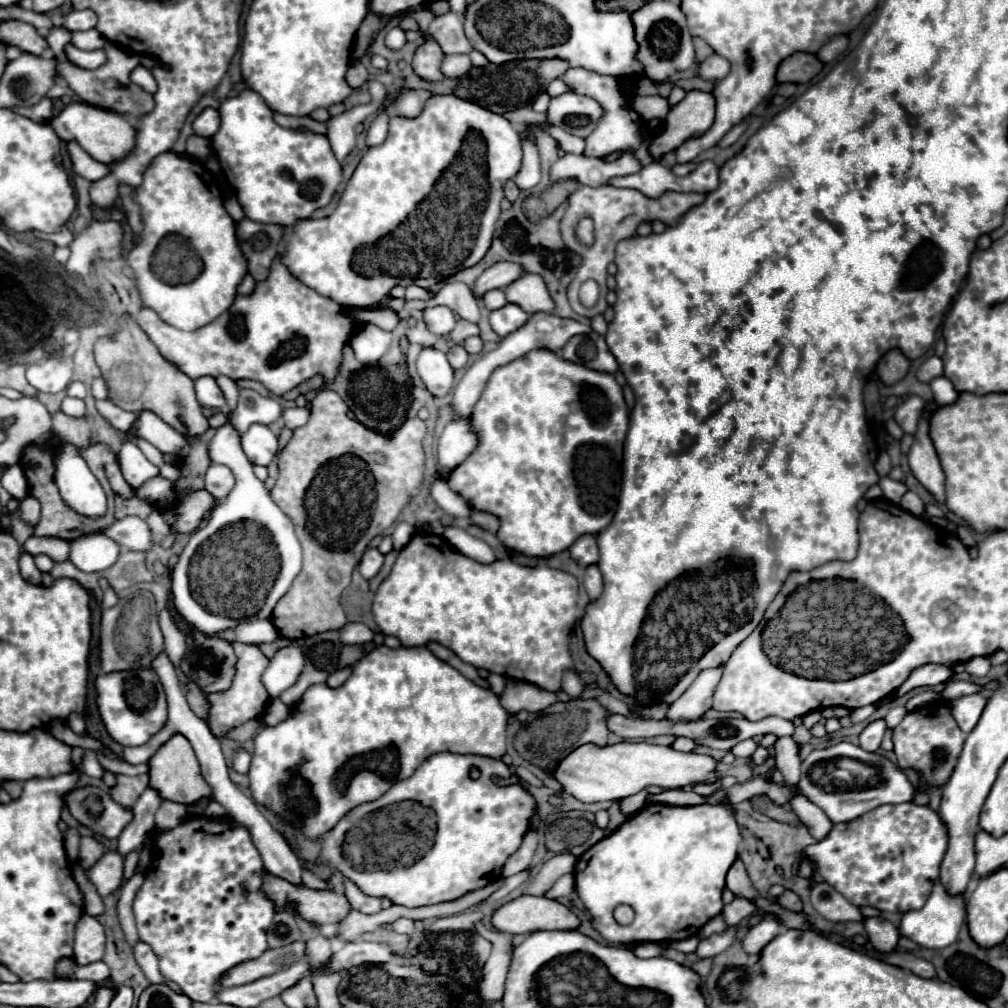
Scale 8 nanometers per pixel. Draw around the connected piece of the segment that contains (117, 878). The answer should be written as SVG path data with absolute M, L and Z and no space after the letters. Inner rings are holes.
M106 852L88 870L88 878L94 882L100 896L114 894L124 882L124 856L118 852Z

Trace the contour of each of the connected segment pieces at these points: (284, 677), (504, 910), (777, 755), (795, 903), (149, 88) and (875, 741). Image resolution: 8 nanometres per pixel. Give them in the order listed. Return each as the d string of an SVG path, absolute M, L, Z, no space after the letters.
M286 646L280 648L274 658L270 660L270 666L262 674L262 682L272 698L276 698L280 692L294 686L298 680L298 674L302 674L302 666L306 664L304 654L300 646Z
M518 896L492 914L492 926L508 934L530 934L538 930L576 930L580 920L560 902L546 896Z
M778 738L774 744L774 760L776 768L782 772L784 782L788 786L794 786L800 780L800 756L798 746L792 738Z
M786 890L786 892L778 898L778 904L784 906L784 908L788 908L788 910L794 910L794 912L800 912L800 910L802 910L800 898L798 898L794 892L790 892L790 890Z
M142 65L136 66L130 75L130 80L134 84L138 84L140 88L144 88L146 92L154 94L156 92L156 80L152 76L152 72Z
M874 720L870 722L862 734L860 734L860 746L862 750L866 752L876 752L880 748L880 742L884 738L884 732L886 732L886 722L884 720Z

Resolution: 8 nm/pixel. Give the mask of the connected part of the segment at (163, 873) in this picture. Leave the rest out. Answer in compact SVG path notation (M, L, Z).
M204 816L188 818L180 826L176 826L174 830L168 830L168 832L157 832L154 830L154 867L145 876L144 884L138 890L138 894L134 898L134 904L132 904L134 916L136 916L136 926L138 926L138 936L140 936L142 942L150 944L154 954L158 956L160 972L162 972L164 980L176 982L182 988L182 992L188 994L194 1002L214 1002L214 990L222 990L222 986L218 986L218 978L222 978L222 974L226 974L226 970L230 970L230 968L234 968L234 966L238 966L242 962L260 958L268 950L266 930L268 930L268 926L270 926L270 922L274 918L274 904L260 892L264 866L262 866L262 858L260 858L258 850L254 848L252 840L250 840L248 830L238 830L236 840L220 840L222 832L226 832L226 830L232 830L230 822L226 822L226 820L210 820L210 818L204 818Z

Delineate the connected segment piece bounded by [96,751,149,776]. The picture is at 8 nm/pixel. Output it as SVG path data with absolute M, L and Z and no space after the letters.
M96 751L96 754L101 766L113 774L125 774L131 776L148 773L149 771L149 766L147 764L132 765L124 760L108 758L99 751Z

